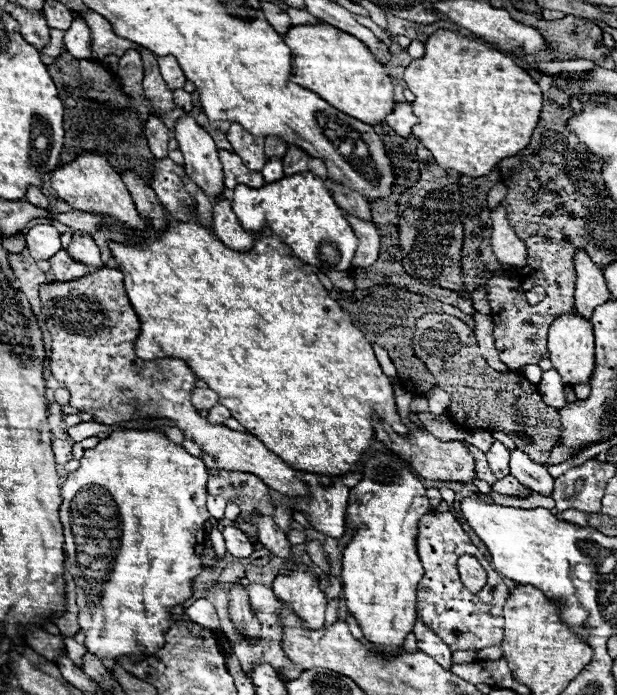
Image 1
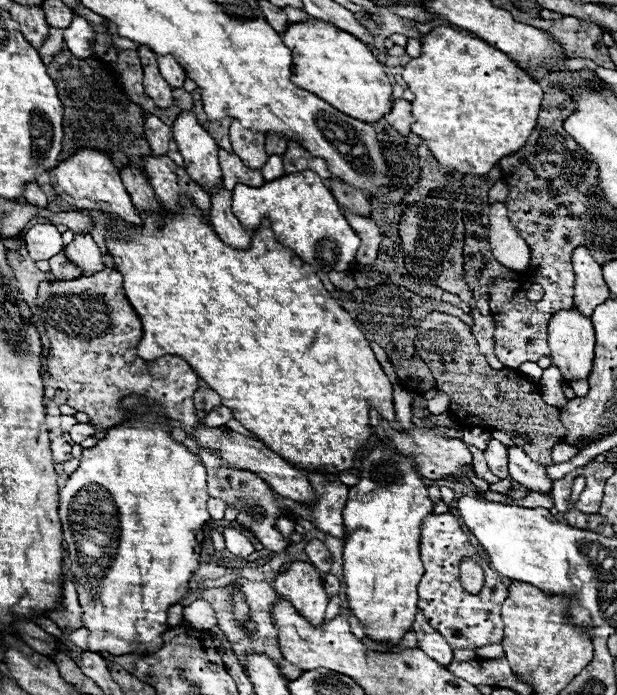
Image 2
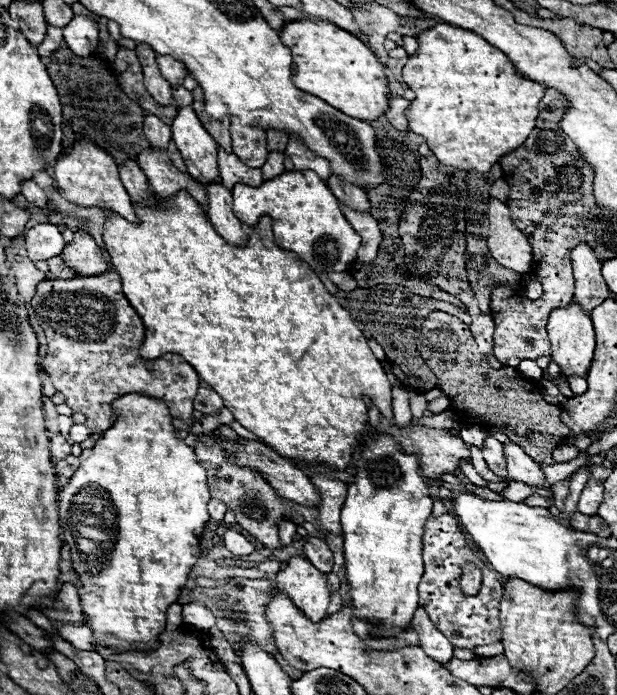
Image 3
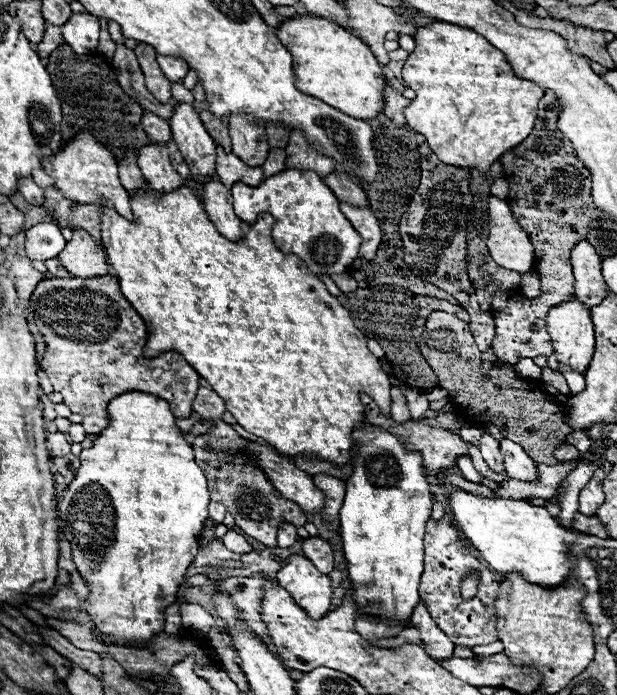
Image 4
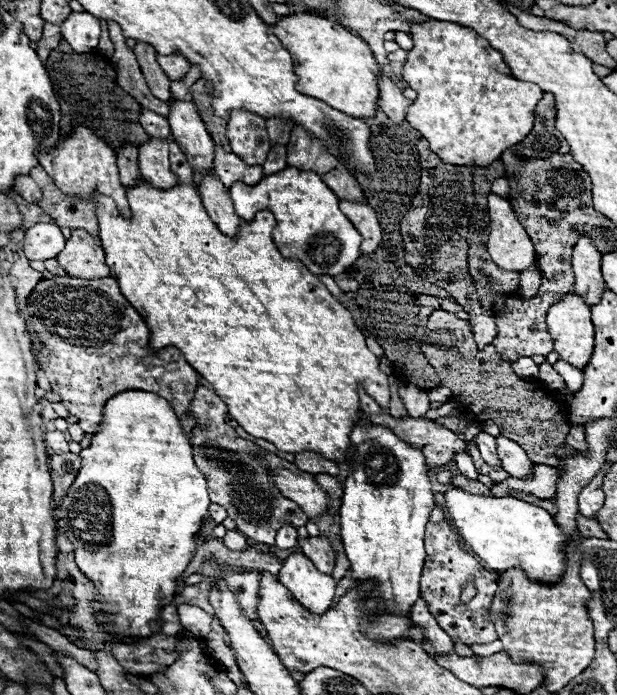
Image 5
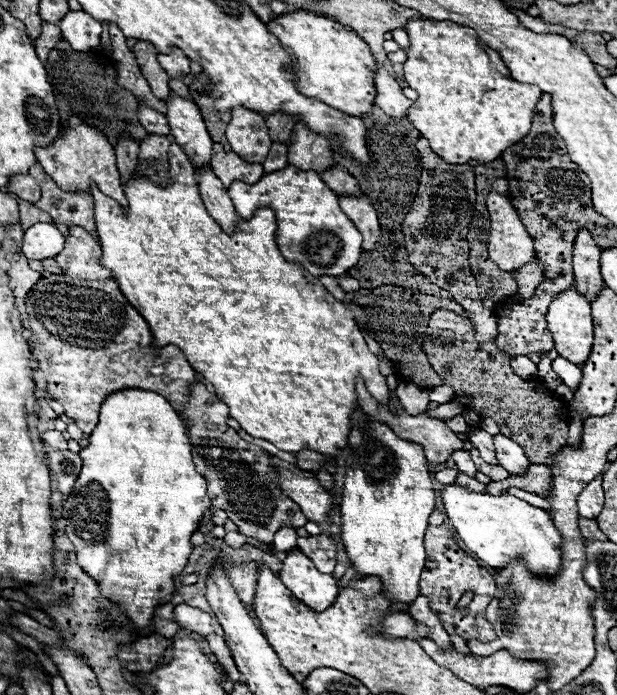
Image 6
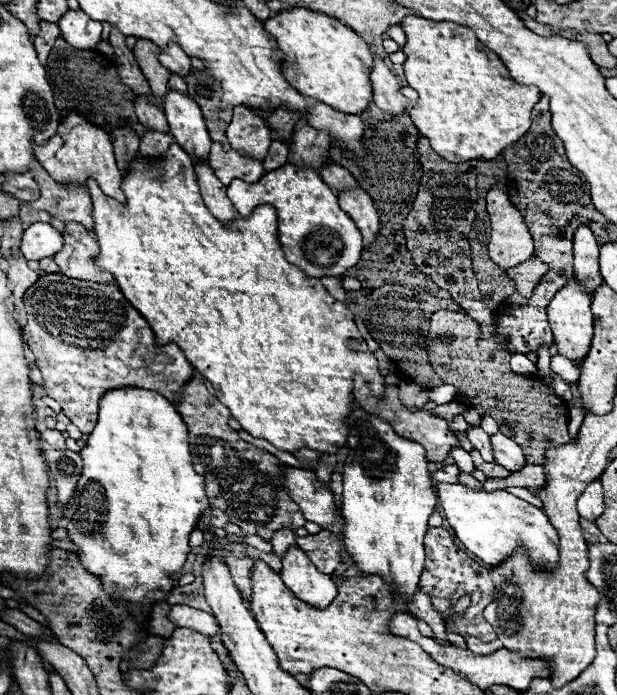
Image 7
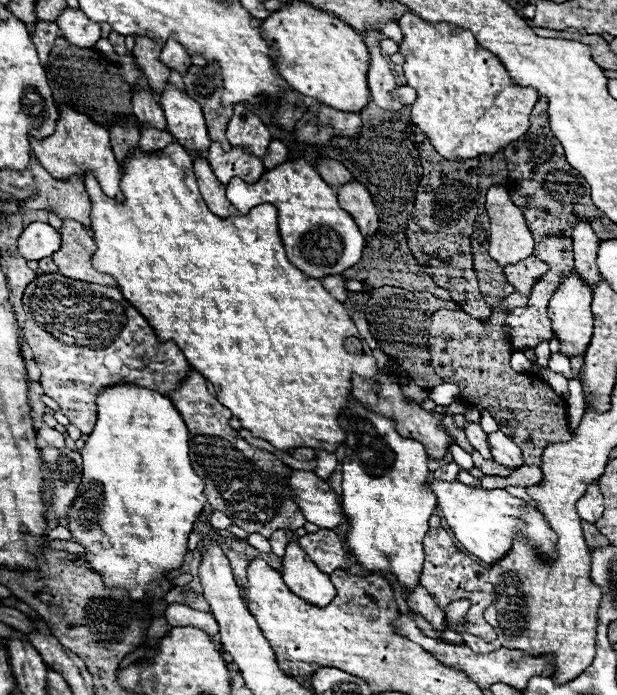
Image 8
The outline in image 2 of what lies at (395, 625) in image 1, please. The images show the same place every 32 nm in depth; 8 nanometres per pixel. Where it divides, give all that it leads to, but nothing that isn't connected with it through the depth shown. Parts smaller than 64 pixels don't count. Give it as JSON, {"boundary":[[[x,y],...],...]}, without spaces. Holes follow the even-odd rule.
{"boundary":[[[388,444],[366,452],[360,460],[360,482],[350,488],[344,508],[344,528],[348,536],[344,544],[344,582],[348,608],[362,622],[366,636],[374,642],[388,642],[396,646],[402,636],[412,630],[412,622],[418,612],[416,586],[424,574],[420,560],[420,524],[430,512],[432,502],[428,498],[428,488],[416,474],[412,458],[400,456]]]}

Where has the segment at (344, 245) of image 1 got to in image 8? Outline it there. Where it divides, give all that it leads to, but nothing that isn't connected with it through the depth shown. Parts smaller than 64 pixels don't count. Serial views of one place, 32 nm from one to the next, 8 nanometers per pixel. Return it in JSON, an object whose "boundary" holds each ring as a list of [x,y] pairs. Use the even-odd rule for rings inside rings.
{"boundary":[[[288,160],[278,168],[266,170],[256,184],[232,178],[226,196],[240,214],[248,214],[258,204],[274,204],[278,208],[278,228],[288,260],[312,278],[342,274],[362,256],[364,238],[356,222],[340,208],[336,192],[306,160]]]}

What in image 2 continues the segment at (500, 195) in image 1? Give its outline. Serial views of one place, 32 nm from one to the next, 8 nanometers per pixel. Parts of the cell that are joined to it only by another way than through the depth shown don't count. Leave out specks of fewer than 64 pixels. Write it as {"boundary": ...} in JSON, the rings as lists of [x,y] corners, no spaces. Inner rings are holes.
{"boundary":[[[496,182],[492,188],[490,188],[490,192],[488,192],[488,202],[490,204],[496,204],[496,202],[504,202],[506,200],[506,196],[508,196],[508,186],[504,184],[504,182]]]}

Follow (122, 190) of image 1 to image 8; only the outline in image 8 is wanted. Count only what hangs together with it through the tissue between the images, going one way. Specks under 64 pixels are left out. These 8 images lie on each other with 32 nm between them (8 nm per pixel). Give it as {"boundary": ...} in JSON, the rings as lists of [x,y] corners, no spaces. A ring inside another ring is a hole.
{"boundary":[[[60,108],[60,118],[56,124],[56,132],[52,134],[52,138],[44,138],[44,140],[36,140],[32,138],[32,150],[38,158],[38,162],[56,178],[56,180],[68,180],[72,176],[78,176],[80,180],[84,180],[84,176],[88,172],[92,172],[96,176],[96,180],[100,182],[102,190],[106,196],[124,202],[124,194],[120,190],[120,180],[122,180],[122,172],[120,166],[112,154],[112,146],[110,146],[110,138],[108,138],[108,130],[100,128],[98,124],[92,124],[92,120],[88,120],[88,116],[72,110],[72,108]]]}

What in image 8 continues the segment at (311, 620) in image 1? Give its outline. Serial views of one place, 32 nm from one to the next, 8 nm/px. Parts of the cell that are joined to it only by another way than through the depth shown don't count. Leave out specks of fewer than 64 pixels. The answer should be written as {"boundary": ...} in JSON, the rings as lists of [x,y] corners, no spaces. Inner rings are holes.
{"boundary":[[[296,540],[288,544],[286,556],[282,558],[282,578],[296,596],[312,606],[328,606],[332,596],[336,596],[336,588],[330,582],[330,576],[312,564]]]}

